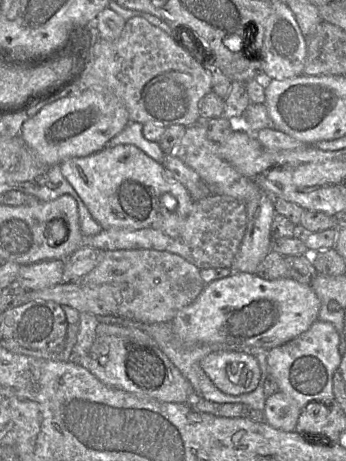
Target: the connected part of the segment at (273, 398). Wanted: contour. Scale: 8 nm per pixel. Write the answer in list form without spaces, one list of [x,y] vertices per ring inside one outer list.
[[[278,391],[266,398],[263,418],[276,429],[294,431],[301,411],[293,399]]]

